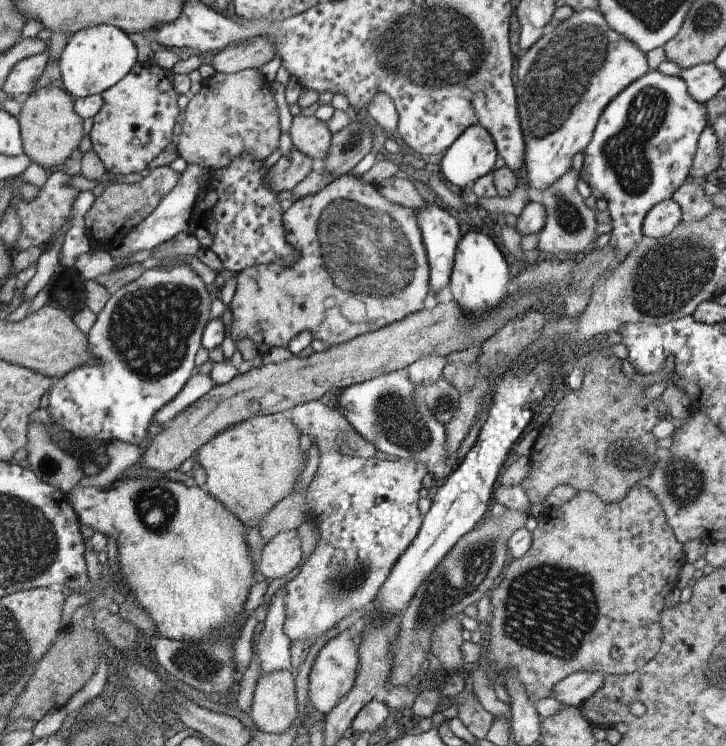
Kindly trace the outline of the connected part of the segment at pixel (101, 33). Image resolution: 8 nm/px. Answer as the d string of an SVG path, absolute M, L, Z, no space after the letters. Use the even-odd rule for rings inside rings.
M100 24L76 32L69 40L60 56L60 80L73 99L102 94L116 85L138 62L138 52L134 42L125 30L110 24Z

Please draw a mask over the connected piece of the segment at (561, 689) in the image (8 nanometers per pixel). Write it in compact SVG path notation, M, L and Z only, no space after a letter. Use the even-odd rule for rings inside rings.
M596 672L573 673L552 688L552 696L567 705L578 705L596 694L606 683L605 680L604 675Z

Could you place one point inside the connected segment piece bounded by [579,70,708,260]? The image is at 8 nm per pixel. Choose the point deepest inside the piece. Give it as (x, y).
(642, 149)

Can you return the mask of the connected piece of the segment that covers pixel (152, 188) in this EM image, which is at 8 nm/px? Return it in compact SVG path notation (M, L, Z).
M169 167L152 170L146 178L139 182L119 184L115 183L104 188L102 196L96 198L94 206L86 212L86 229L92 243L103 244L110 252L120 246L128 232L136 227L146 216L159 206L164 196L168 196L175 188L179 174Z

